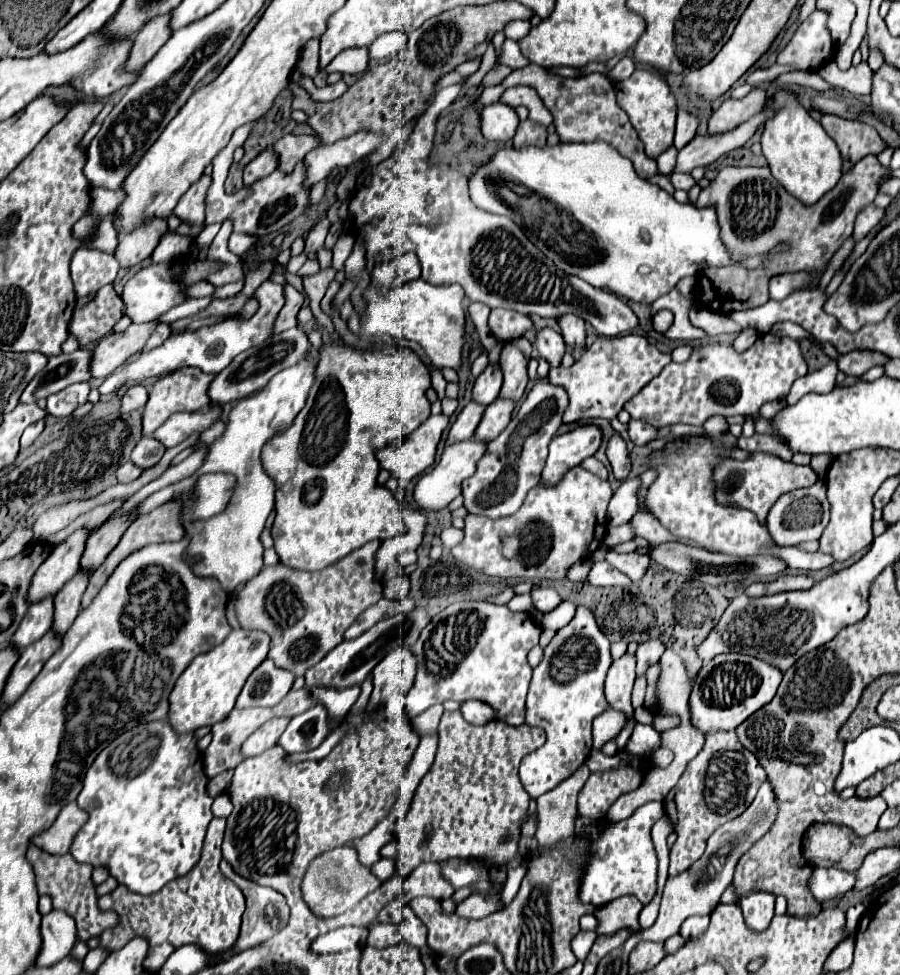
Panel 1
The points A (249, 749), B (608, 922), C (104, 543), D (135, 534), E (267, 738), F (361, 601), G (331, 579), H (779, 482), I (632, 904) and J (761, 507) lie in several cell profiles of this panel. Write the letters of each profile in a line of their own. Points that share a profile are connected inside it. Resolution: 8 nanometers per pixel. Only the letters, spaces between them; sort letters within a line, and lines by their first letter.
A E
B I
C
D
F G
H J

